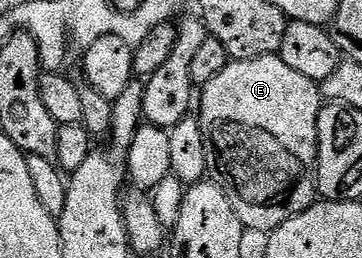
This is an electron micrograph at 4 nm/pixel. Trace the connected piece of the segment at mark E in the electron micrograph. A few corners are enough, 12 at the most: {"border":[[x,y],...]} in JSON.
{"border":[[278,54],[197,96],[207,176],[244,229],[317,203],[320,85]]}

